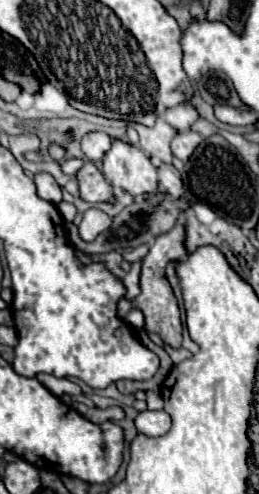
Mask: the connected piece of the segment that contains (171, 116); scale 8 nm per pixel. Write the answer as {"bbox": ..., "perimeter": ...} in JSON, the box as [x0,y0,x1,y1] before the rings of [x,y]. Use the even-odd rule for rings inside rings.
{"bbox":[166,103,198,131],"perimeter":[[[180,103],[180,105],[176,105],[176,107],[170,107],[168,111],[166,111],[166,121],[174,127],[174,129],[178,129],[178,131],[186,131],[186,129],[190,129],[196,121],[198,121],[198,111],[196,111],[196,107],[192,105],[192,103]]]}

